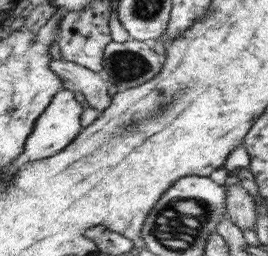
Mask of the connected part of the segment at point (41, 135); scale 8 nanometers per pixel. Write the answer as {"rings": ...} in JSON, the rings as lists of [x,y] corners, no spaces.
{"rings":[[[58,90],[44,111],[34,121],[34,127],[30,130],[30,135],[26,137],[24,153],[22,153],[23,161],[40,161],[46,157],[53,157],[60,153],[62,148],[66,148],[66,145],[69,145],[70,141],[73,141],[81,130],[78,120],[82,110],[77,95],[68,90]]]}

